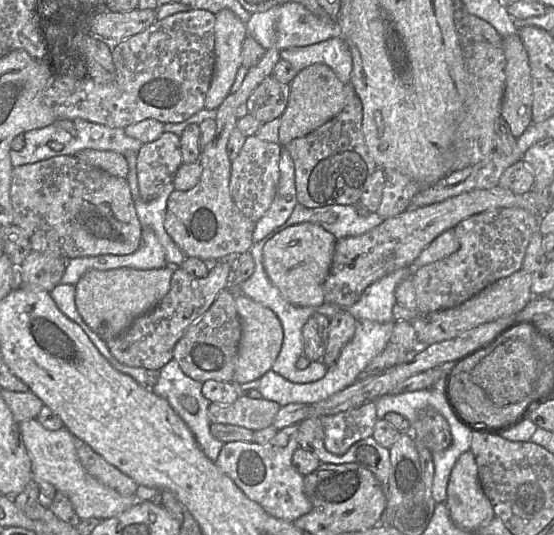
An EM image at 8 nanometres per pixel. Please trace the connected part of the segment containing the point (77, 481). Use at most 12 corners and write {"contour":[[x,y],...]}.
{"contour":[[37,419],[20,433],[33,481],[63,493],[81,519],[109,519],[138,501],[83,468],[66,428]]}

